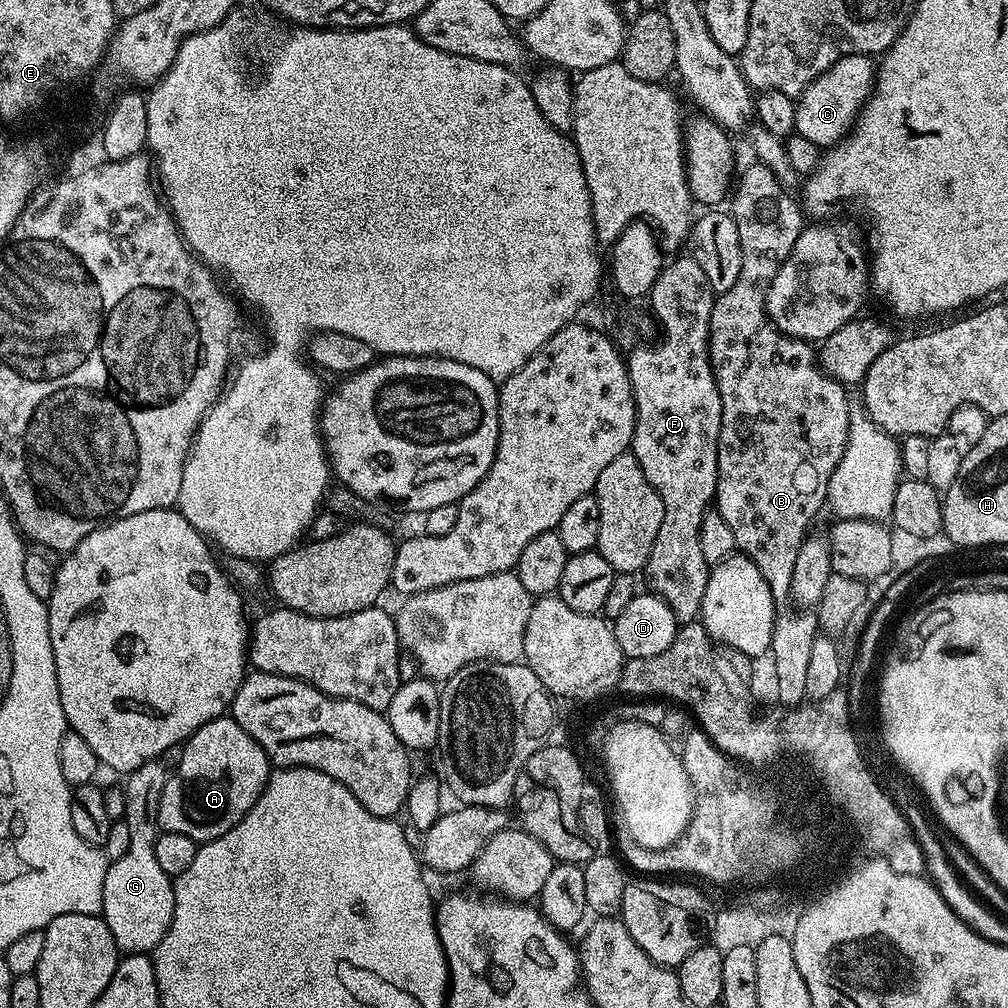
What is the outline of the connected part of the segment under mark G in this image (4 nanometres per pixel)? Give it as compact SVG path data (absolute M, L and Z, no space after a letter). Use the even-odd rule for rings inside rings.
M159 759L146 762L142 766L135 768L133 772L127 773L126 782L123 781L122 787L126 798L126 810L122 821L129 828L130 844L126 854L122 858L111 861L106 870L106 878L102 882L102 913L106 926L110 926L110 934L114 934L114 942L121 953L124 954L148 954L162 942L170 922L174 918L174 890L172 889L173 877L158 866L158 858L154 858L152 843L158 835L158 806L162 802L162 790L166 786L170 775L169 769L160 765Z

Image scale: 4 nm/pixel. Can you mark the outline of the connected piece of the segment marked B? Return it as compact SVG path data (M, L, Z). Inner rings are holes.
M752 162L744 173L739 173L730 196L730 214L734 218L734 226L738 226L742 270L738 270L734 286L713 299L708 331L708 357L718 394L722 398L714 508L722 514L722 518L726 518L730 531L734 533L737 549L758 566L759 573L766 578L766 586L770 586L770 594L776 604L770 649L772 676L776 679L776 696L788 710L805 703L808 664L818 635L817 613L797 610L790 603L794 561L798 559L798 550L805 536L809 535L808 523L819 514L820 507L825 507L828 483L848 441L850 411L848 396L844 393L847 392L845 385L825 374L818 363L817 349L809 341L794 340L779 332L766 310L770 282L774 282L774 274L778 274L782 262L786 262L790 250L794 250L798 234L806 227L801 205L791 196L789 189L774 178L774 170L762 163Z

